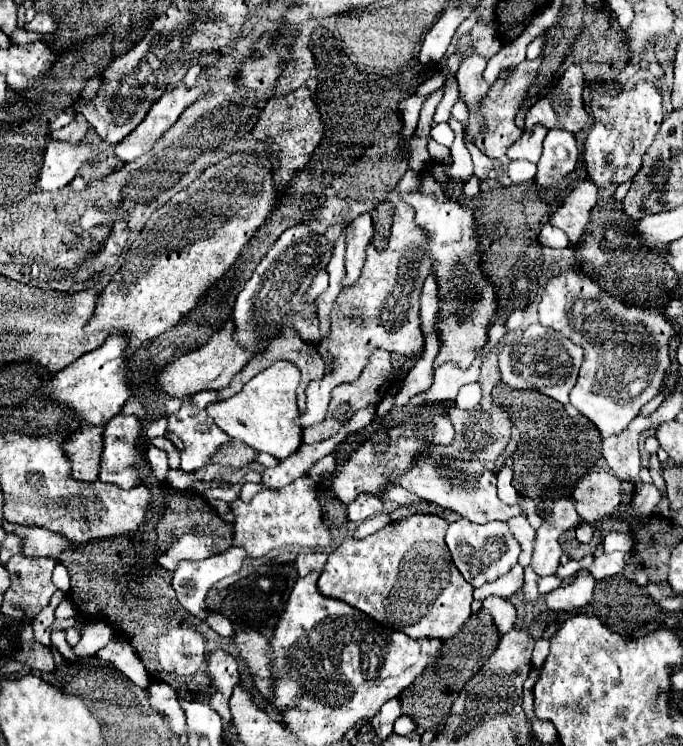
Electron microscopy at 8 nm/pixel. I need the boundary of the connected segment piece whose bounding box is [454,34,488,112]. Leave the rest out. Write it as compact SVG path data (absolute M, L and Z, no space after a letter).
M464 34L458 40L458 46L454 48L454 54L464 56L456 74L458 86L460 86L460 94L466 102L468 112L476 110L478 102L484 98L484 94L488 92L488 84L482 78L482 72L486 68L486 58L476 54L470 46L470 34Z

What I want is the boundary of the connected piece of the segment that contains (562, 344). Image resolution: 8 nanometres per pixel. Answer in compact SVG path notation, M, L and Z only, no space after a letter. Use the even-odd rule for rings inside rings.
M548 334L546 338L532 342L514 340L504 348L502 354L498 354L498 362L504 384L520 390L538 390L540 394L546 394L560 404L568 404L568 394L576 384L578 368L582 364L582 348L568 342L568 338L562 334ZM516 358L520 358L520 362L516 362Z

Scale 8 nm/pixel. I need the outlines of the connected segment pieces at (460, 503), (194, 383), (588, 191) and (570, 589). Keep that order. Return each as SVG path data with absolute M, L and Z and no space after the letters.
M420 456L418 464L414 468L406 470L404 476L400 476L396 480L396 484L406 490L412 490L414 494L418 494L420 498L424 498L428 502L434 502L442 508L454 510L462 518L468 518L470 522L476 522L476 524L484 524L488 520L506 522L508 518L522 514L522 508L518 504L508 506L498 500L494 472L486 470L480 462L472 462L472 460L464 462L464 460L452 460L452 458Z
M228 320L224 328L220 328L218 332L214 332L210 336L206 346L192 350L176 360L172 360L166 366L158 366L156 374L148 382L152 384L154 390L158 390L170 398L182 398L182 396L190 396L190 394L196 394L202 390L222 390L224 386L230 384L236 370L240 370L248 360L254 358L254 352L244 350L240 344L234 342L232 332L234 332L234 326L232 326L232 320Z
M586 177L572 190L566 202L550 216L550 224L564 230L570 238L570 244L576 246L590 221L590 211L598 202L598 188Z
M582 570L574 578L572 586L562 586L548 594L548 608L554 612L572 612L584 608L592 600L592 590L594 578L590 572Z

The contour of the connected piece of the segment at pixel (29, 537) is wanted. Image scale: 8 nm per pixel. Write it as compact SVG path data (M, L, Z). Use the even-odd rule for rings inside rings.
M2 520L2 528L8 534L20 536L20 540L22 540L22 554L26 554L26 556L58 558L58 554L62 554L62 550L76 548L76 544L70 544L66 538L60 538L60 534L52 534L48 530L24 528L24 526L10 524L6 520Z

